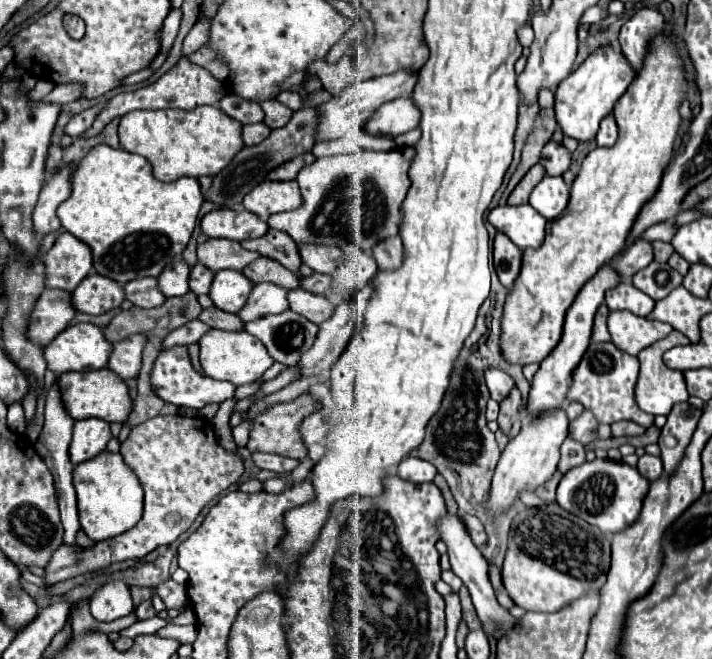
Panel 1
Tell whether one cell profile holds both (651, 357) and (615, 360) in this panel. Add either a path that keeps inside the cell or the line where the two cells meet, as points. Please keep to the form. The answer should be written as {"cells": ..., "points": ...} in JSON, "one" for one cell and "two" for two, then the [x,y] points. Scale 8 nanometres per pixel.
{"cells":"two","points":[[637,356],[640,363],[640,371],[638,383],[636,384],[635,389],[636,402],[644,412],[648,412],[648,414],[653,414],[655,417]]}

